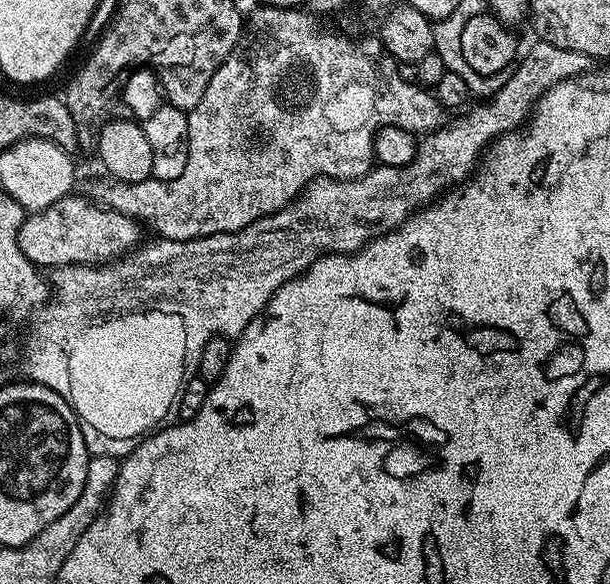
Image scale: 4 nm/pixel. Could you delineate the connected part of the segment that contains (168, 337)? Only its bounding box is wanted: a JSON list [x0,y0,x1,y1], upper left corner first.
[26,40,591,459]

